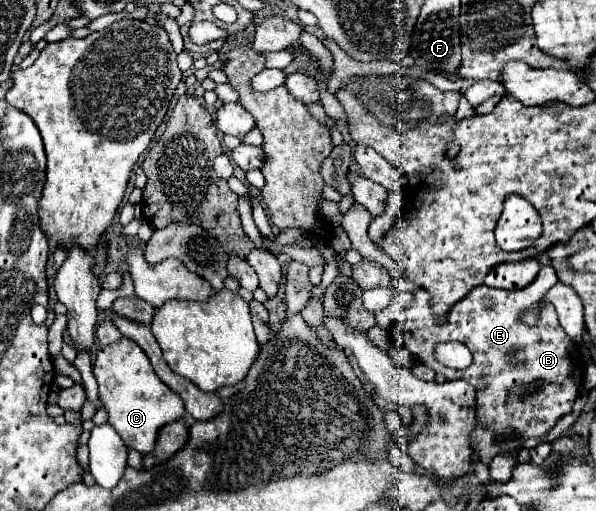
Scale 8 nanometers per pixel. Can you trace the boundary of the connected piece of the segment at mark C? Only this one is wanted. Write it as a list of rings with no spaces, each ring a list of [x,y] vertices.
[[[126,337],[98,349],[92,373],[98,383],[100,403],[108,411],[108,423],[118,431],[128,449],[136,449],[142,455],[150,453],[158,431],[184,415],[182,399],[158,379],[146,353]]]

